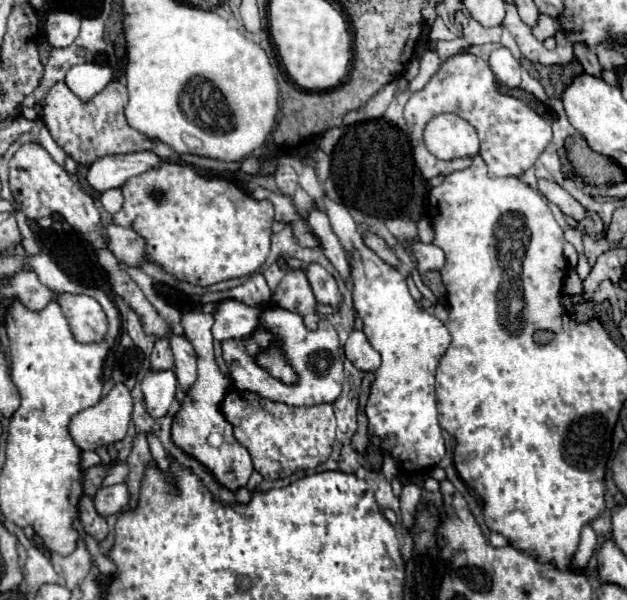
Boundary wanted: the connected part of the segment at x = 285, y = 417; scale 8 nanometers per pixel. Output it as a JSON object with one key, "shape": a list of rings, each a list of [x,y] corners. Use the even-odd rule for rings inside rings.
{"shape":[[[232,387],[222,403],[222,411],[234,425],[236,439],[250,451],[254,469],[268,481],[290,477],[296,471],[314,469],[330,457],[336,429],[332,405],[290,407]]]}

